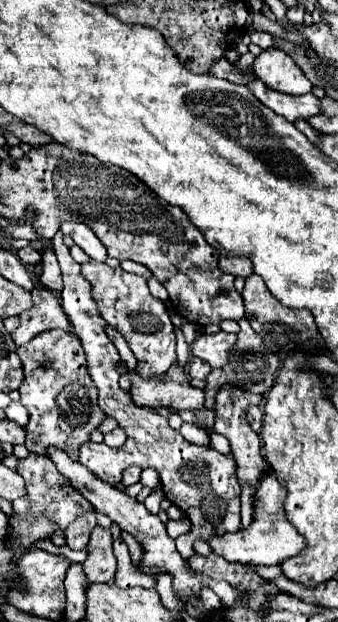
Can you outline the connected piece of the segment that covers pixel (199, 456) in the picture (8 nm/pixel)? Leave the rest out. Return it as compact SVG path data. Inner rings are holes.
M55 233L53 237L55 255L59 259L63 271L63 291L61 291L61 305L67 313L69 321L73 323L73 333L79 337L87 361L89 361L89 375L99 391L99 407L117 419L118 425L125 429L127 441L119 449L111 449L105 443L85 443L81 445L79 463L89 467L89 471L97 473L103 481L117 483L121 481L121 473L131 465L153 467L165 491L165 497L175 503L191 521L191 531L177 539L177 551L183 559L195 555L193 543L197 539L209 541L215 535L223 535L229 531L237 531L241 527L239 515L239 481L237 481L237 467L231 455L221 455L215 449L197 447L187 443L179 431L169 427L167 419L159 413L153 413L149 407L137 407L129 393L119 387L119 353L115 345L105 335L105 321L97 309L97 301L91 295L91 283L83 277L81 265L73 261L69 249L63 243L63 233Z

